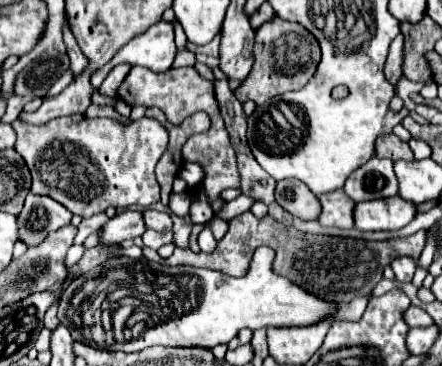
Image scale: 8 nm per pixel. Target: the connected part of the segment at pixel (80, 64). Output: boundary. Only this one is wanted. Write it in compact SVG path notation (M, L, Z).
M66 24L64 42L66 42L68 58L70 58L70 68L74 70L74 74L80 74L80 72L86 68L88 60L86 60L86 56L82 54L82 50L80 50L80 46L78 46L78 42L76 42L76 38L74 38L74 34L72 34L72 30L70 30L70 24Z

